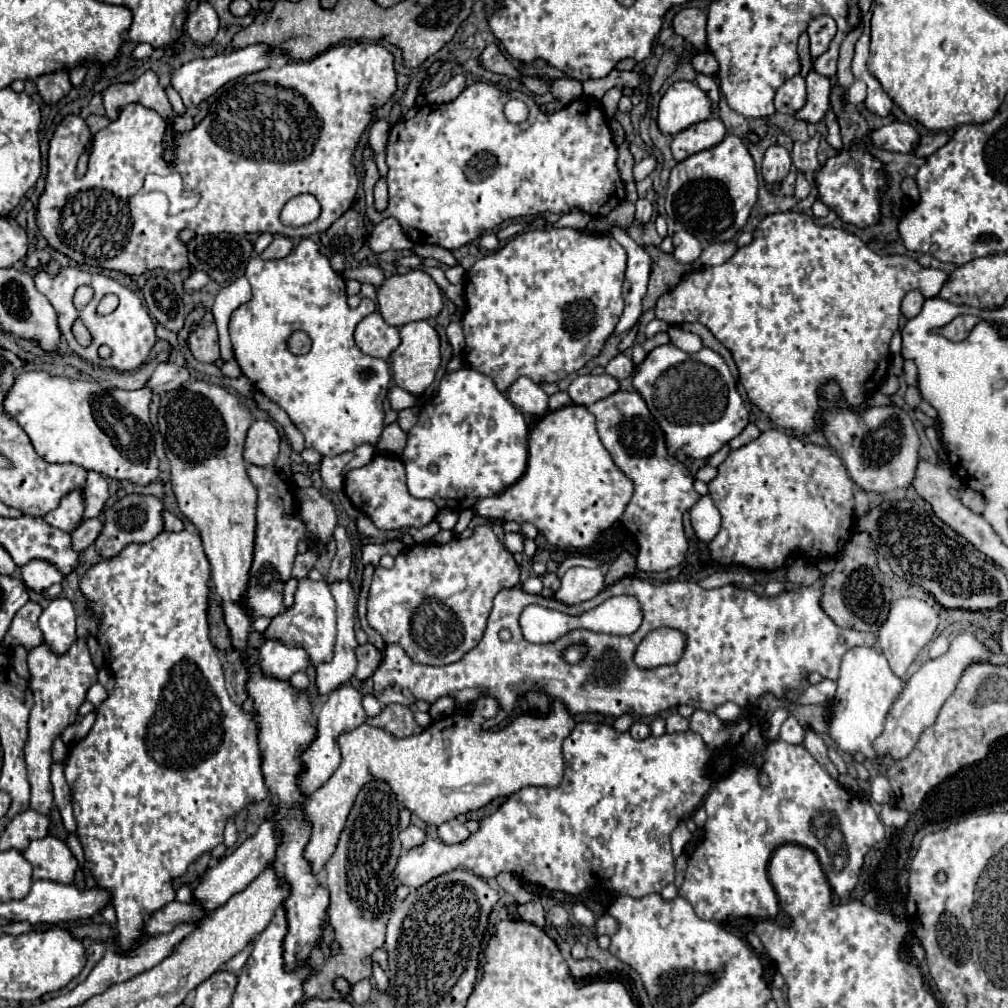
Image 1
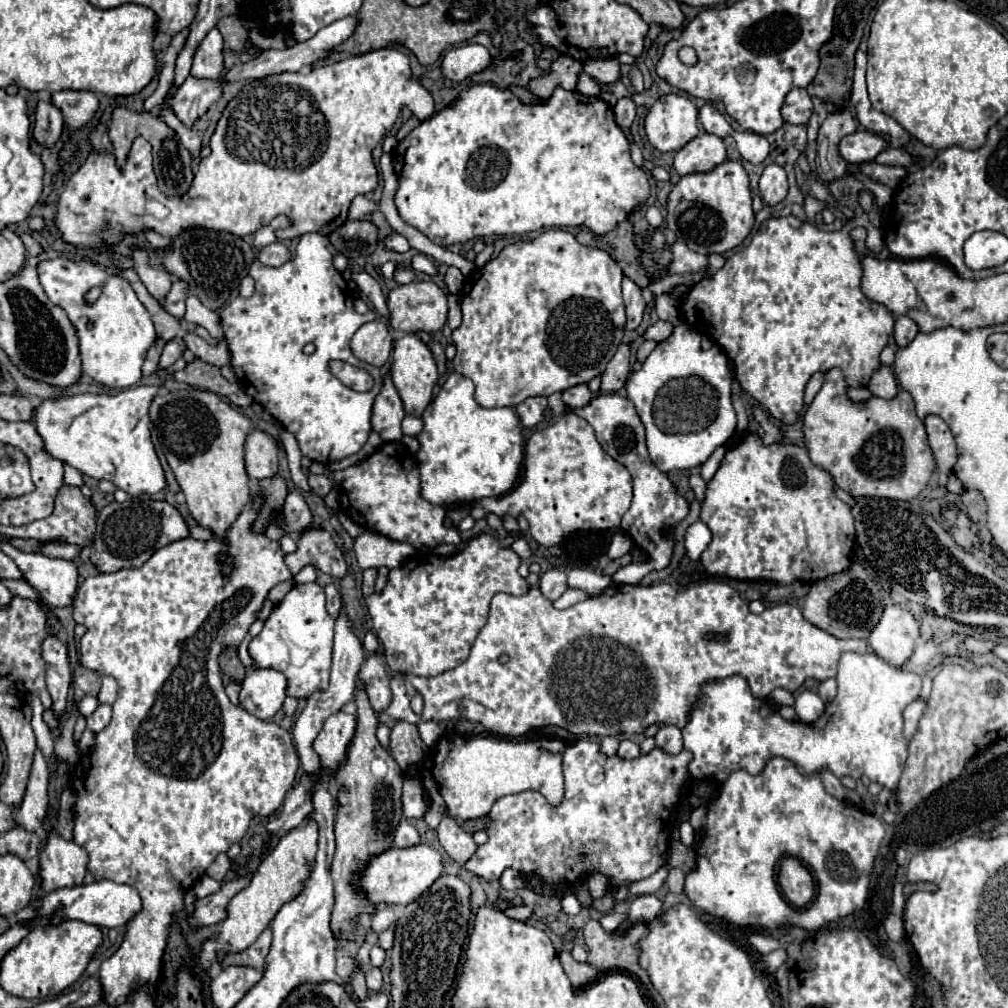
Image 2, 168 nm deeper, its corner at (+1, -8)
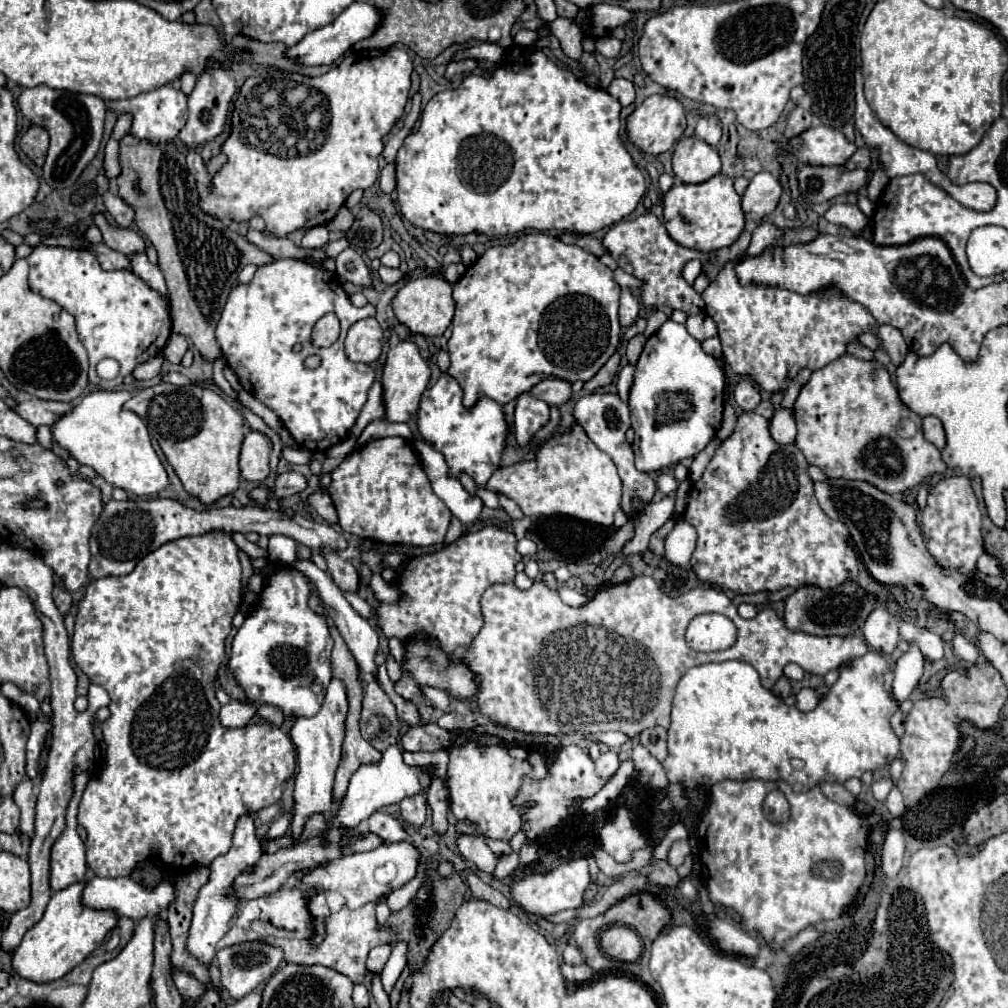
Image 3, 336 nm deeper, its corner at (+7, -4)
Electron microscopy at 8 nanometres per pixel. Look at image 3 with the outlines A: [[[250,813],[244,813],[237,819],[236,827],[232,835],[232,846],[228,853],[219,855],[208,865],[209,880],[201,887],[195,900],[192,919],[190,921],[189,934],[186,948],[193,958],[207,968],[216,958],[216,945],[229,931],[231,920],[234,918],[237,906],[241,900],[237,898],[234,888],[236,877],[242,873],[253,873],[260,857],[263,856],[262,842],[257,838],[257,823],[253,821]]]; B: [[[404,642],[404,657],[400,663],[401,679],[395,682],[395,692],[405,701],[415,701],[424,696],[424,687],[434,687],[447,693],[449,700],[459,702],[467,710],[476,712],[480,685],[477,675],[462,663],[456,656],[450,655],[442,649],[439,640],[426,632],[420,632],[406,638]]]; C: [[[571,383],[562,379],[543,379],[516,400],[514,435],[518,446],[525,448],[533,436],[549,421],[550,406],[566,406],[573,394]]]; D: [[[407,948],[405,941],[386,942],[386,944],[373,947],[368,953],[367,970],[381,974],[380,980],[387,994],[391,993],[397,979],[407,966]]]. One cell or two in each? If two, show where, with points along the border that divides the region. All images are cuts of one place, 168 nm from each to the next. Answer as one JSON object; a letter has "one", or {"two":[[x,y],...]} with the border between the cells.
{"A":"one","B":"one","C":{"two":[[528,392],[544,400],[549,406]]},"D":{"two":[[393,943],[390,953],[379,972]]}}

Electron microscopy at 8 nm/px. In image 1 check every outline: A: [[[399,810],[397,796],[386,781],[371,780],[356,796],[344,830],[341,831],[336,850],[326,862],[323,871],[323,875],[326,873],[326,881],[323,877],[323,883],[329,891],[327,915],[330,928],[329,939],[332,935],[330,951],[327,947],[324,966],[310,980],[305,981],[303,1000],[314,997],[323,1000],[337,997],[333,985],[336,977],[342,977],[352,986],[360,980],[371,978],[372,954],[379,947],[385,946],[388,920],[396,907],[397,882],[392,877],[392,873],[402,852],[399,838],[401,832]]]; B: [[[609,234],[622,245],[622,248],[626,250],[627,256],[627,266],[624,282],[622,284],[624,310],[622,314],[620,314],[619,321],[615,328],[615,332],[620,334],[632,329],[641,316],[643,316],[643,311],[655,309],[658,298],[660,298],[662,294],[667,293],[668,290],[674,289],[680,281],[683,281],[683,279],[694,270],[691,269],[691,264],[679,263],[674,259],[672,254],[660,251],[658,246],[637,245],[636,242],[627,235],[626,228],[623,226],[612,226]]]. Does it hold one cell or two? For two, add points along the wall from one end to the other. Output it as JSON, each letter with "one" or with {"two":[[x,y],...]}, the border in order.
{"A":"one","B":{"two":[[643,246],[642,248],[651,259],[646,291],[641,301],[644,310]]}}

